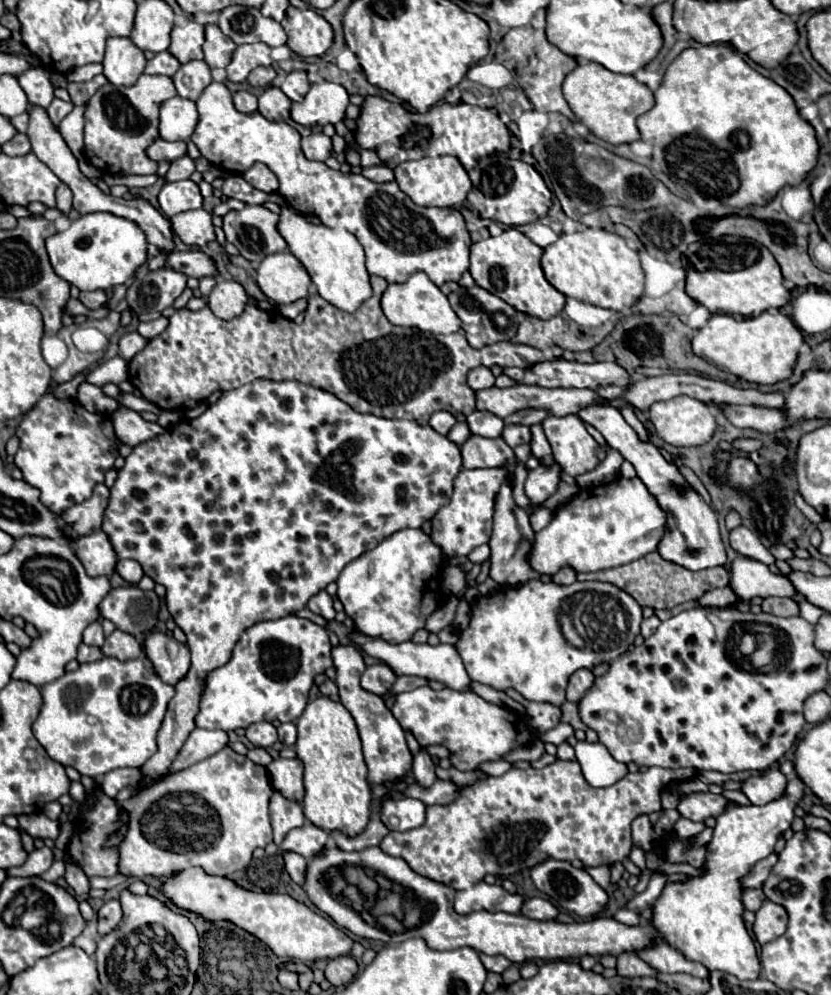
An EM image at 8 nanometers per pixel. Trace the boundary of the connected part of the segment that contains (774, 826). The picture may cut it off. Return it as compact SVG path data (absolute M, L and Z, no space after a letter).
M791 779L787 783L787 789L783 793L783 797L767 803L767 805L737 805L737 803L729 803L729 809L725 809L725 813L721 813L721 817L717 817L717 825L713 829L713 837L707 843L707 851L705 851L705 863L699 869L699 875L693 875L685 881L675 881L675 883L665 883L661 895L657 897L657 901L651 905L653 915L651 915L651 925L655 927L655 931L659 933L659 937L663 941L669 941L669 945L677 951L681 951L687 959L691 961L699 961L703 963L707 969L719 969L725 971L729 975L735 975L737 979L757 979L759 971L761 971L761 963L757 957L757 949L753 943L751 933L745 927L743 921L743 903L741 903L741 895L743 895L743 887L741 887L741 879L753 869L753 865L761 859L765 859L777 843L777 837L781 835L781 831L787 831L791 827L793 821L793 809L795 805L801 801L803 797L803 785L797 779Z

